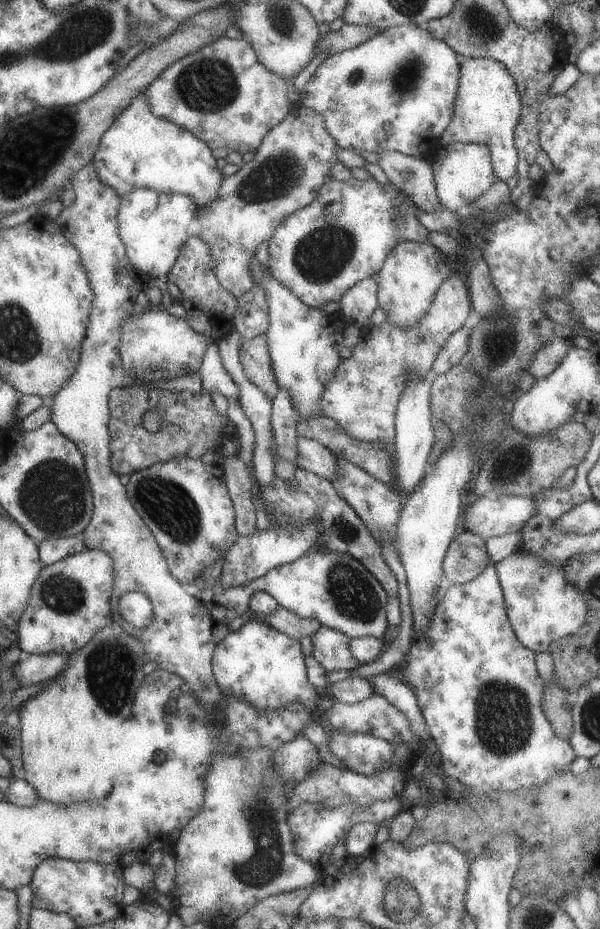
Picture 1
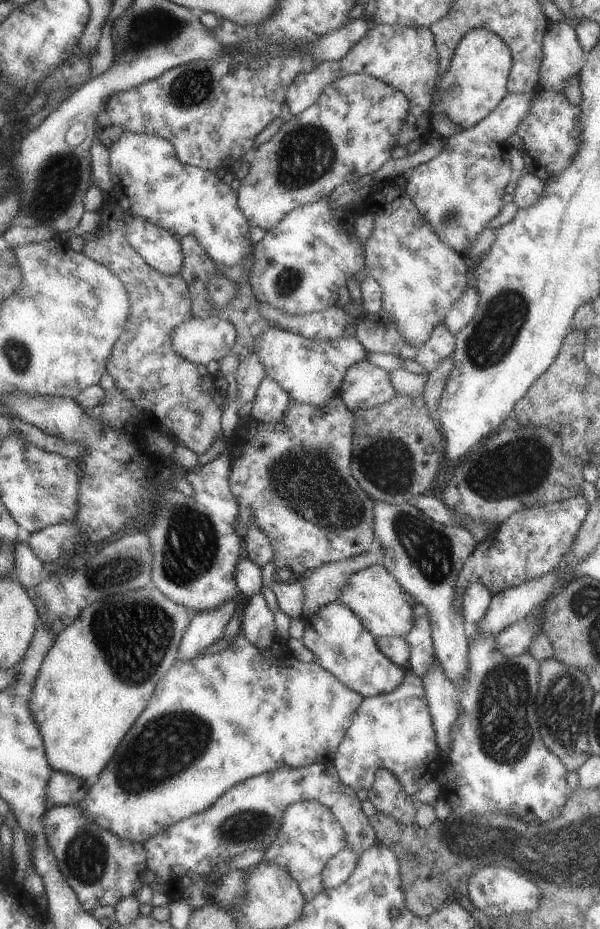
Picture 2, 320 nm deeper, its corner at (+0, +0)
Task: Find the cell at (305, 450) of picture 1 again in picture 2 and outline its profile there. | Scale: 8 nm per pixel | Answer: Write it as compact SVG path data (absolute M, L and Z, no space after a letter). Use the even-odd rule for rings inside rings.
M265 375L258 384L249 416L262 423L277 422L285 414L289 399L287 393Z

